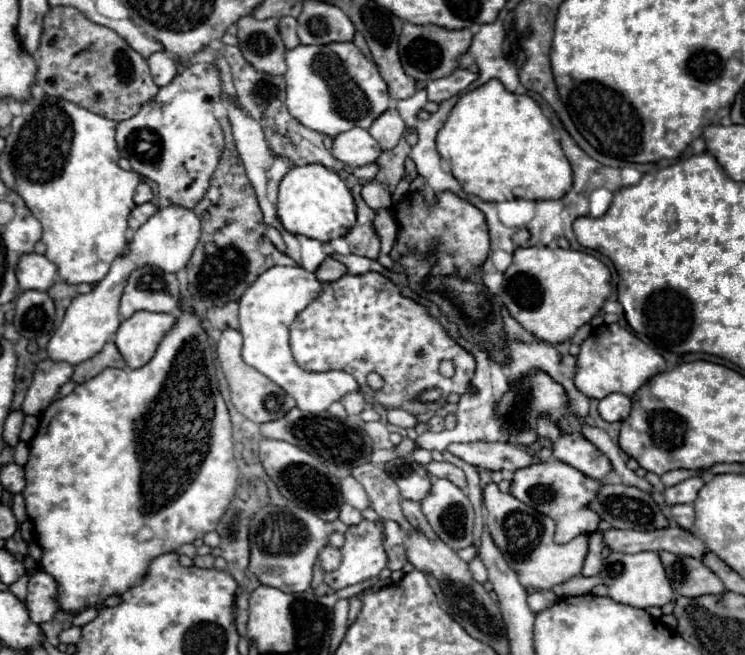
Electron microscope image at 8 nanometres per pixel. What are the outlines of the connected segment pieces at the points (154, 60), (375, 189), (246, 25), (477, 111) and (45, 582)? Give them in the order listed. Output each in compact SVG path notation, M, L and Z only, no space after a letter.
M155 52L147 58L157 86L167 86L177 76L177 62L167 52Z
M367 182L365 186L363 186L363 198L365 198L365 202L369 204L369 208L373 208L373 210L379 210L379 208L389 208L391 206L391 194L385 190L385 186L383 184L379 184L379 182Z
M243 16L237 22L237 38L243 56L255 66L255 70L265 74L285 74L287 70L277 24L277 18L255 20L253 16Z
M499 80L463 94L453 106L447 122L437 134L437 150L449 162L453 176L467 194L475 194L485 202L503 202L513 198L525 200L559 200L571 190L571 164L553 134L551 122L531 96L517 96L503 88Z
M37 570L29 578L29 594L27 594L27 610L35 624L43 624L53 620L59 610L57 582L45 570Z

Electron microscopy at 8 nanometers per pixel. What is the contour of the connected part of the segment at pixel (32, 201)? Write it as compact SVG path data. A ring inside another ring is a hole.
M43 96L23 102L21 116L13 118L11 132L7 136L5 156L9 158L13 176L17 180L17 194L25 200L31 214L43 226L43 242L47 246L45 256L59 266L61 280L69 284L97 284L109 272L111 262L127 244L125 230L127 218L135 206L133 194L141 176L137 172L121 170L119 150L115 144L117 122L93 114L69 100Z

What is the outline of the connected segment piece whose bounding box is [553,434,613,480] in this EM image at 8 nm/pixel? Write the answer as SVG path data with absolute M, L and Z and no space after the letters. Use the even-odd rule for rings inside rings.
M561 434L559 440L553 442L553 454L557 460L571 464L593 480L603 480L613 470L609 458L597 446L585 438L575 438L571 434Z

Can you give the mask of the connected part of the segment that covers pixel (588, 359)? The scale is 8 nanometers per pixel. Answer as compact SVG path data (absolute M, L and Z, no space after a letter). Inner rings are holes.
M603 324L595 328L593 334L581 344L577 360L579 370L575 374L575 386L583 394L599 400L613 392L633 396L651 376L667 370L667 362L661 354L657 354L653 348L649 348L635 334L631 334L627 328L621 328L619 324Z

